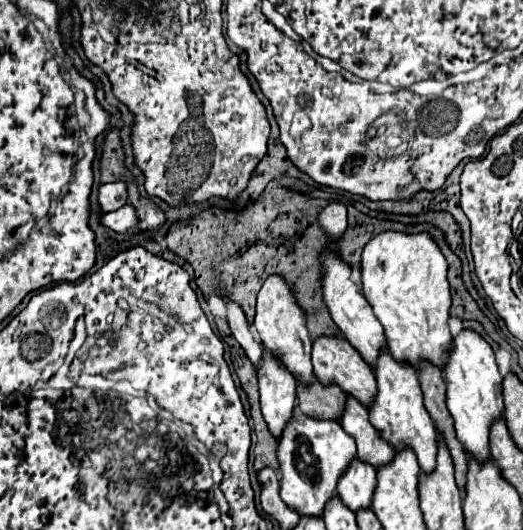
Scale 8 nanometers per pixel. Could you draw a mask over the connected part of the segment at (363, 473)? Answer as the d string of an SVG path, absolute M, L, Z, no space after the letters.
M356 456L338 478L336 490L352 512L370 506L370 494L374 492L374 474L374 466Z

